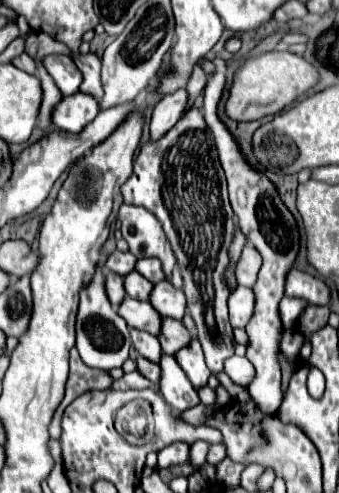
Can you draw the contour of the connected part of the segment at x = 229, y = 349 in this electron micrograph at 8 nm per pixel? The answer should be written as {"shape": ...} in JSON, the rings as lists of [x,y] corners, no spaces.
{"shape":[[[196,106],[158,142],[148,140],[140,148],[132,176],[122,184],[122,196],[124,204],[144,206],[162,222],[184,276],[188,312],[196,322],[206,366],[212,374],[224,372],[224,360],[234,356],[236,348],[228,322],[228,290],[222,280],[228,266],[228,244],[234,234],[234,212],[228,202],[226,176],[218,162],[214,136]]]}

